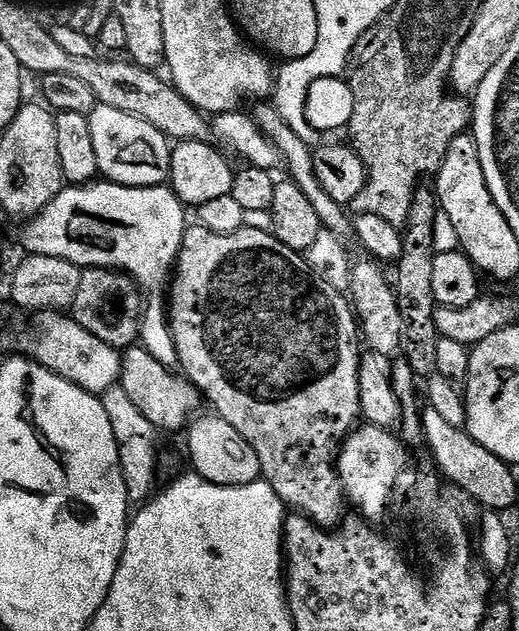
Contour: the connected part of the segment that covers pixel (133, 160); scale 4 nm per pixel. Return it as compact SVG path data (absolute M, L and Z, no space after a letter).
M97 105L88 115L90 137L94 139L94 152L98 156L100 174L107 181L120 186L163 186L172 172L172 146L158 128L146 124L138 116L118 112L118 108Z

